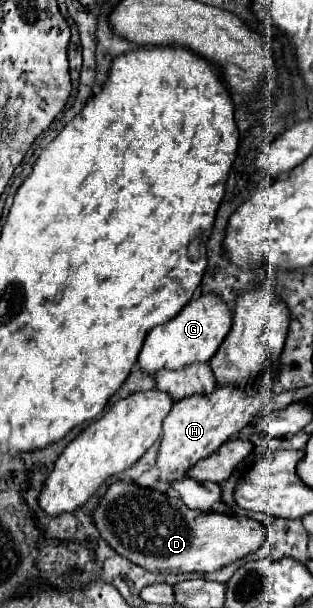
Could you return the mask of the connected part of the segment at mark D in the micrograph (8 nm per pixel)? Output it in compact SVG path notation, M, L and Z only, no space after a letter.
M127 482L113 484L107 490L93 512L93 520L111 548L149 572L215 572L259 550L267 540L265 526L253 518L217 512L201 514L187 508L179 498Z

